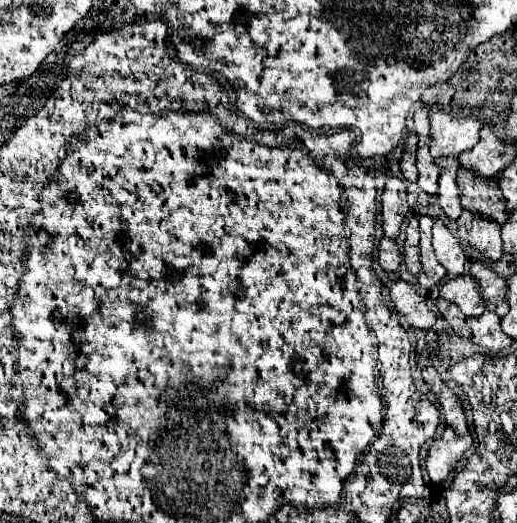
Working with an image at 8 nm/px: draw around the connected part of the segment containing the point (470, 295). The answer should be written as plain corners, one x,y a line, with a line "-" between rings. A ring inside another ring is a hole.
458,276
444,282
440,296
448,302
454,302
466,318
478,318
484,312
478,282
472,282
472,276

